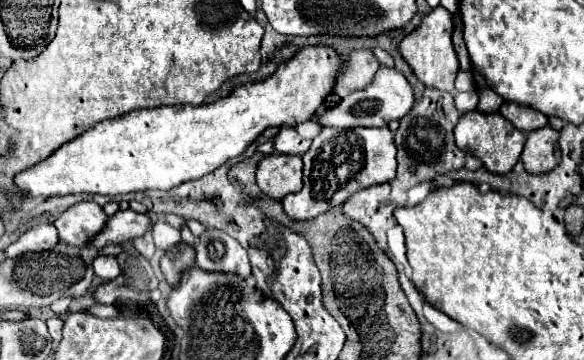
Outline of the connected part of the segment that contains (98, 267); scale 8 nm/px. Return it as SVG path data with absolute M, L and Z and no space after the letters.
M100 254L96 260L94 260L94 270L96 270L96 276L100 276L104 282L110 282L114 280L118 274L120 274L120 266L116 262L114 256L104 256Z

